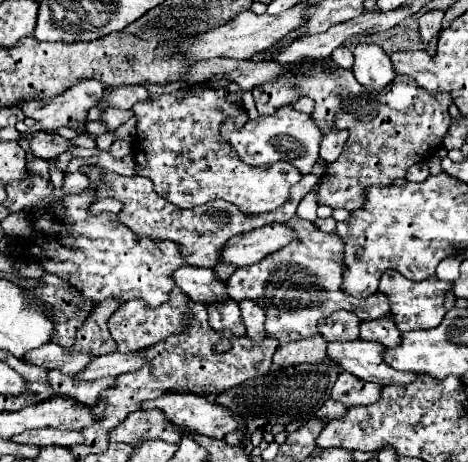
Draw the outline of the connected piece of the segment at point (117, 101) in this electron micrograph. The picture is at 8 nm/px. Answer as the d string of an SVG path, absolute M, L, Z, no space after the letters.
M108 86L102 100L112 108L132 110L136 102L152 100L152 94L144 86Z

